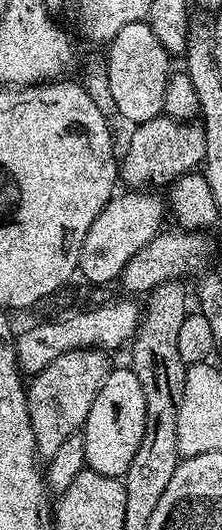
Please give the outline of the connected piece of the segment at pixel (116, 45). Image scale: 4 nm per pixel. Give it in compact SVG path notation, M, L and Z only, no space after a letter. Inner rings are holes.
M148 21L124 25L107 43L107 57L107 75L112 99L115 100L120 117L126 118L129 124L162 117L171 73L171 55L163 48L163 44L159 44L155 32L151 32Z

